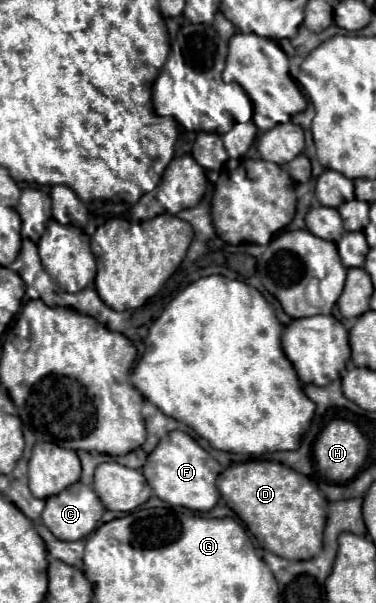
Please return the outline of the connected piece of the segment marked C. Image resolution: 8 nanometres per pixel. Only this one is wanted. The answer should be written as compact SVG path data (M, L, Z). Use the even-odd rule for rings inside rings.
M75 483L47 499L41 519L57 539L79 541L97 529L103 513L97 493L89 485Z

